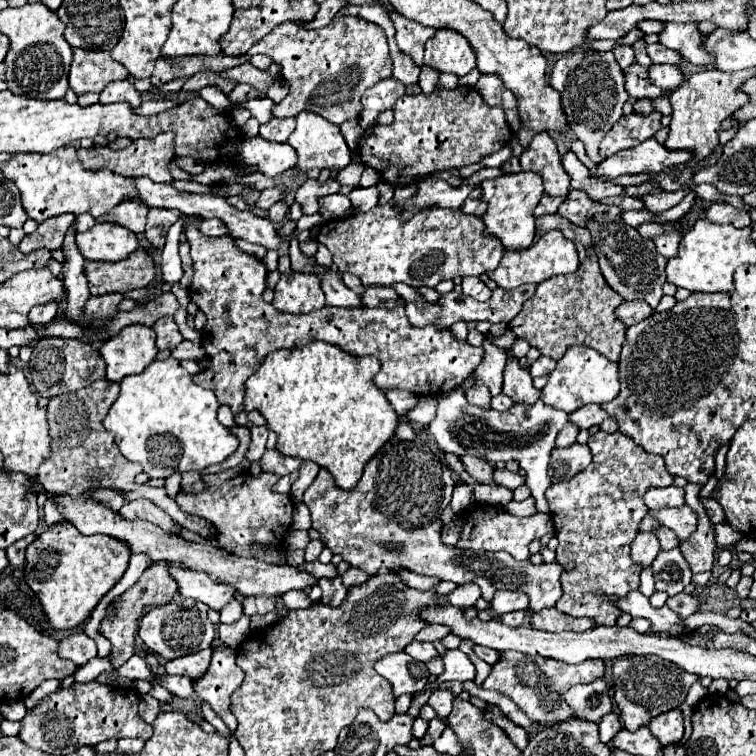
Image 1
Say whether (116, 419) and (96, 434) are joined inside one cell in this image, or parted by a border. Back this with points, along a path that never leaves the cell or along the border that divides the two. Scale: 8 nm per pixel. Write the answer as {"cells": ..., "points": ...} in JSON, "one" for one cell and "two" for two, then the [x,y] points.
{"cells":"two","points":[[120,392],[115,403],[109,408],[109,413],[103,420],[103,426],[107,429],[107,432],[114,436],[115,444],[117,444],[121,451]]}

